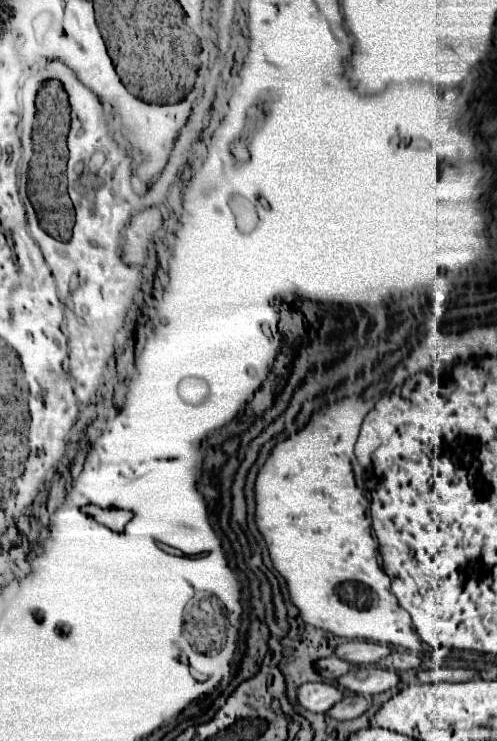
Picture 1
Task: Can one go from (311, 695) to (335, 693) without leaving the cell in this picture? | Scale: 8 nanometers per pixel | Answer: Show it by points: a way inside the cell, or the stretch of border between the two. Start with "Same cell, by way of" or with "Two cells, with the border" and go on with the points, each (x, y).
Same cell, by way of (323, 694)

